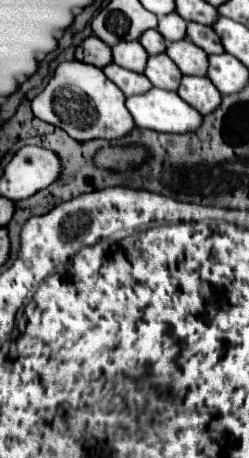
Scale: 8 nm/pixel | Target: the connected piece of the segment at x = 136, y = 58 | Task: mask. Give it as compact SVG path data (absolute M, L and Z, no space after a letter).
M121 42L121 44L115 44L113 48L113 62L127 68L127 70L133 70L133 72L143 72L145 70L145 62L149 58L149 54L145 52L145 48L139 44L139 42Z

